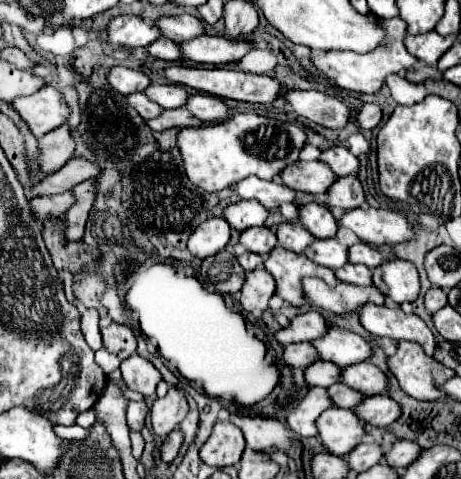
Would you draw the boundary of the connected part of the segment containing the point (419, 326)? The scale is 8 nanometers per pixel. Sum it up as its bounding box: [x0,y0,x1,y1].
[359,305,435,355]

